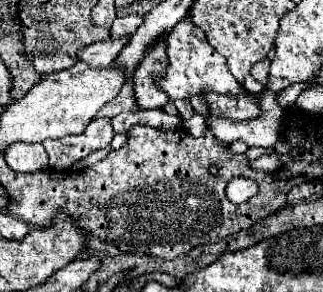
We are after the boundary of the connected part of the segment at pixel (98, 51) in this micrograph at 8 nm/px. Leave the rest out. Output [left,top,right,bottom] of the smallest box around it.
[79,37,129,67]

